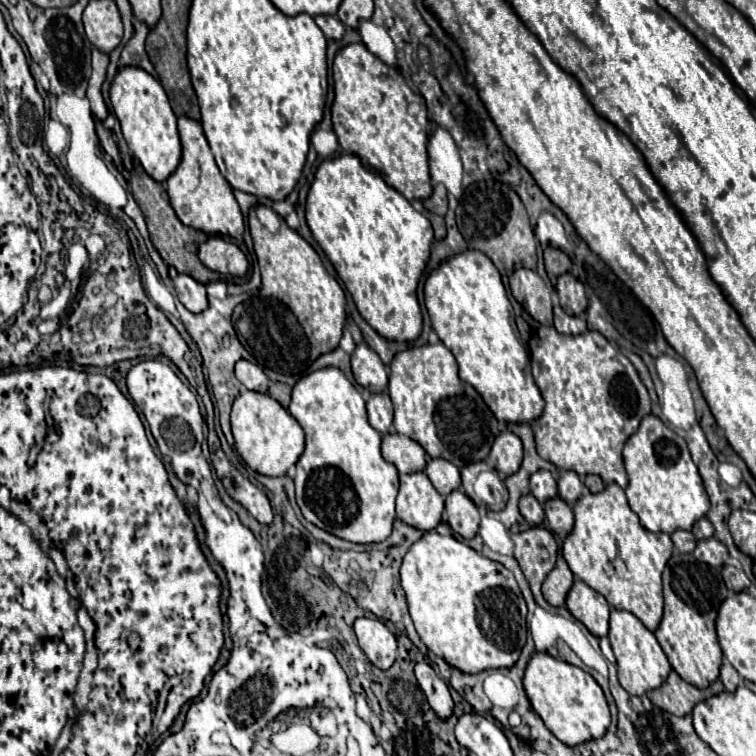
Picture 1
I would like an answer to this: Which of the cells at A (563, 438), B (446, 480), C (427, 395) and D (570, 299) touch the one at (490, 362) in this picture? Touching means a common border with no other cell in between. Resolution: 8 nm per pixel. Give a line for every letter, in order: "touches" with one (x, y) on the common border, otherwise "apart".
A: touches (535, 384)
B: apart
C: touches (469, 383)
D: apart

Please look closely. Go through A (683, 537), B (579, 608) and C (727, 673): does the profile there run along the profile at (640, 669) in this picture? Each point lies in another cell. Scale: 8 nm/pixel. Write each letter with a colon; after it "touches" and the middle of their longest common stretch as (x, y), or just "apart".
A: apart
B: touches (608, 621)
C: apart

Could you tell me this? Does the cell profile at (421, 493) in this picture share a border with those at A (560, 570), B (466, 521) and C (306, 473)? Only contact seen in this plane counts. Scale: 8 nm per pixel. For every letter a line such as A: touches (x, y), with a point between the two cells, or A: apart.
A: apart
B: touches (444, 509)
C: touches (396, 497)

